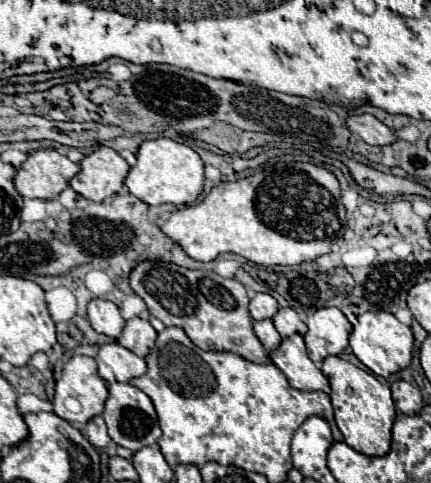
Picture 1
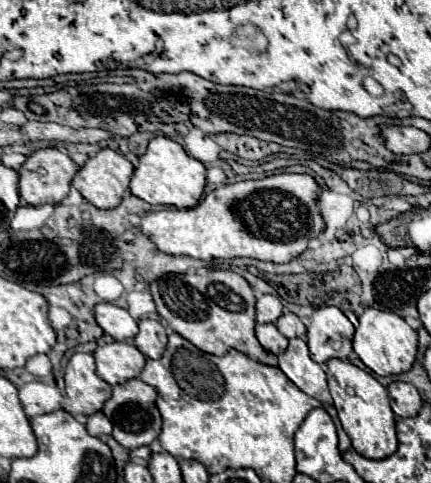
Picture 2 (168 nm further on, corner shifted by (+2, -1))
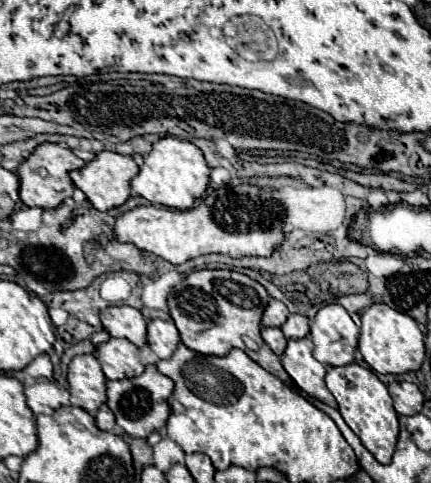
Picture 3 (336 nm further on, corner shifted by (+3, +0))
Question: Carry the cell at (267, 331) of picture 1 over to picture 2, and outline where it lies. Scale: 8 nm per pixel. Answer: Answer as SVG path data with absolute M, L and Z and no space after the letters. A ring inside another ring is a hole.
M256 325L256 337L274 355L280 355L288 347L288 339L274 325Z

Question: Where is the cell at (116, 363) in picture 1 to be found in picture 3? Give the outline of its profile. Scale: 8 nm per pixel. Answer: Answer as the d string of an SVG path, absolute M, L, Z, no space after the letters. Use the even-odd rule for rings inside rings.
M111 338L95 350L108 380L133 378L143 374L145 366L139 360L139 348L125 338Z

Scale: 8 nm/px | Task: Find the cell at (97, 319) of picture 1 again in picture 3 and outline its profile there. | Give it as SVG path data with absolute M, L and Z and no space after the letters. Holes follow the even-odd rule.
M107 306L101 310L101 322L111 336L125 338L139 348L145 346L147 322L139 310L131 306Z

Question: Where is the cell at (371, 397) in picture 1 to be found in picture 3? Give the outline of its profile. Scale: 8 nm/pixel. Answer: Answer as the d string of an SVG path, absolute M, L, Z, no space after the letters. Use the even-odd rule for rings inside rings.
M351 362L347 366L331 366L325 376L329 392L335 396L339 412L347 426L359 436L363 446L373 454L373 458L381 464L389 464L399 436L399 422L397 412L393 410L391 396L387 392L387 386L367 368Z

